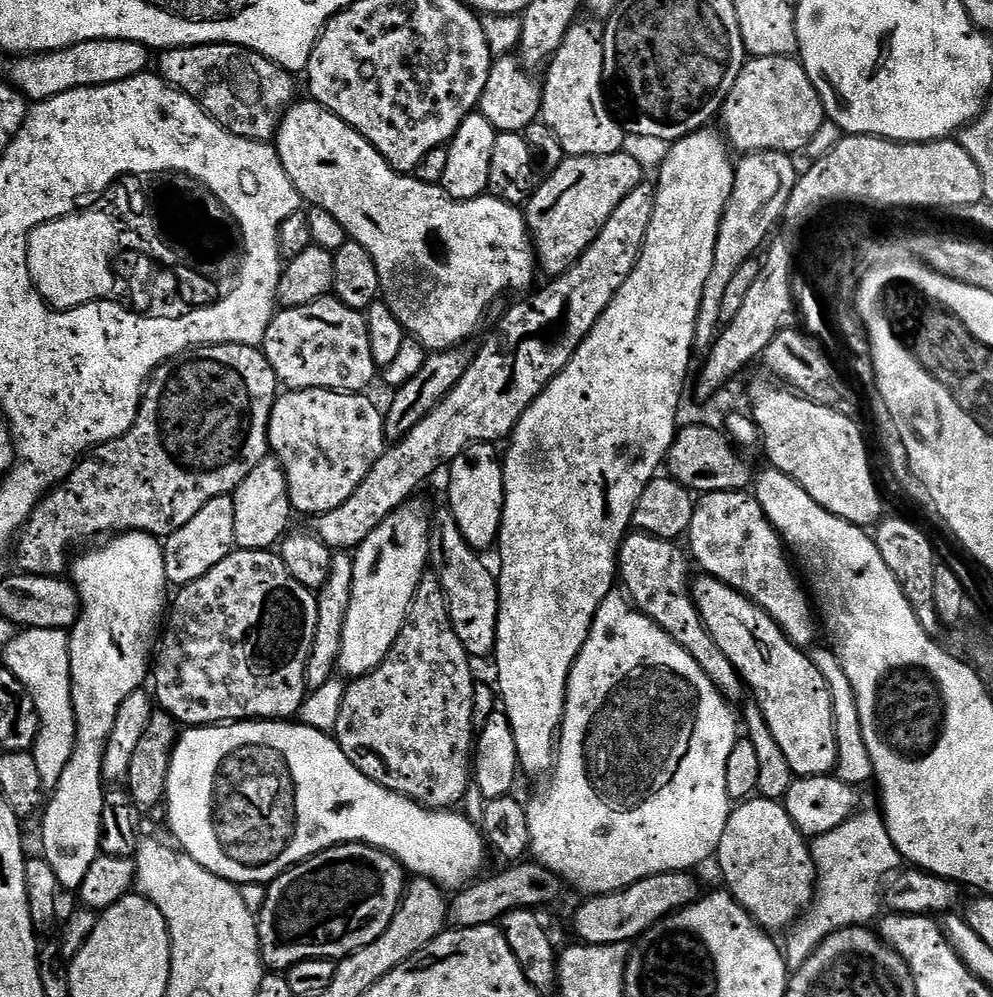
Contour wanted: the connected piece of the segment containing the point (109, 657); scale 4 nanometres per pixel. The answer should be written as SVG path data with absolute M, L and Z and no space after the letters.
M122 532L104 543L84 550L89 552L81 551L81 556L77 560L75 557L70 564L70 579L76 585L76 593L80 595L80 616L68 637L76 741L70 762L66 762L66 770L62 770L62 778L58 778L58 786L51 789L50 799L42 812L44 825L40 828L40 836L44 839L42 855L50 862L54 874L58 874L58 882L64 890L79 890L86 874L90 874L90 866L101 855L100 831L106 791L102 762L106 754L106 742L110 738L110 730L114 730L118 706L122 706L130 694L141 691L145 687L144 679L147 676L149 679L154 649L170 604L164 549L157 537L148 532Z

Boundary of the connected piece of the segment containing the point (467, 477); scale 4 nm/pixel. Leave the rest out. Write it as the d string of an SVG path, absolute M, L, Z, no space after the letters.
M472 444L462 454L452 459L448 472L448 504L462 538L470 547L485 550L500 538L500 519L504 509L504 466L501 457L496 456L497 445Z

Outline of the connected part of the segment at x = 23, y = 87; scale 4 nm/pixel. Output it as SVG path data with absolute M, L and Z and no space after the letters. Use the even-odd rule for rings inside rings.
M91 40L78 42L73 48L43 54L20 54L12 64L10 83L29 101L49 100L75 88L106 86L114 82L143 76L149 71L150 49L133 40Z

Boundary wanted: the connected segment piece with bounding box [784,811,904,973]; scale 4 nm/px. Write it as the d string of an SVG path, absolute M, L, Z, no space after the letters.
M863 812L856 813L828 834L811 841L816 890L811 905L792 926L790 936L784 942L784 961L791 973L801 968L806 958L830 933L873 923L882 909L882 883L903 867L903 856L894 846L883 819L877 813Z

